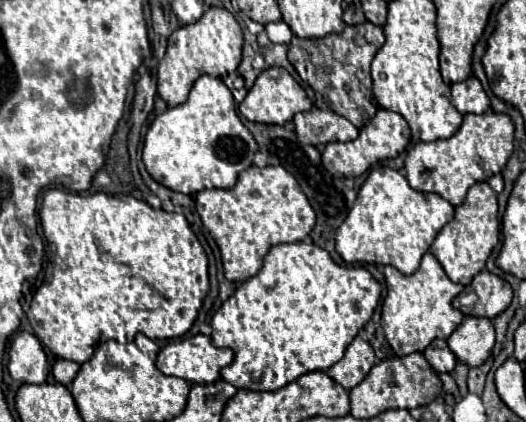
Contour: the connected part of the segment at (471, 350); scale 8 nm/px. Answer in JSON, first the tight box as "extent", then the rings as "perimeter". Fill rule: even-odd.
{"extent":[448,315,494,367],"perimeter":[[[466,315],[456,331],[448,337],[448,347],[458,361],[468,367],[482,365],[494,347],[494,325],[486,317]]]}

